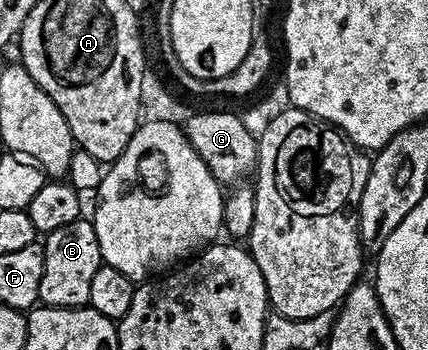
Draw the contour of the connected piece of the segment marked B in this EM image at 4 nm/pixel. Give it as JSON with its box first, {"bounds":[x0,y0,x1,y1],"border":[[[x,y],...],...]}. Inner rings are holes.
{"bounds":[40,218,102,306],"border":[[[76,218],[74,224],[65,224],[43,239],[40,302],[45,306],[86,306],[90,303],[90,284],[94,280],[94,272],[98,272],[102,265],[102,259],[96,227],[86,218]]]}

